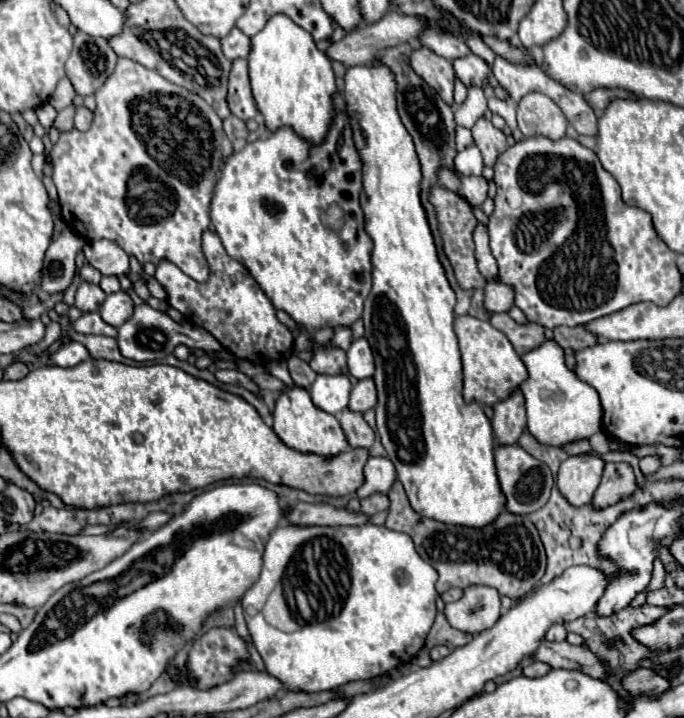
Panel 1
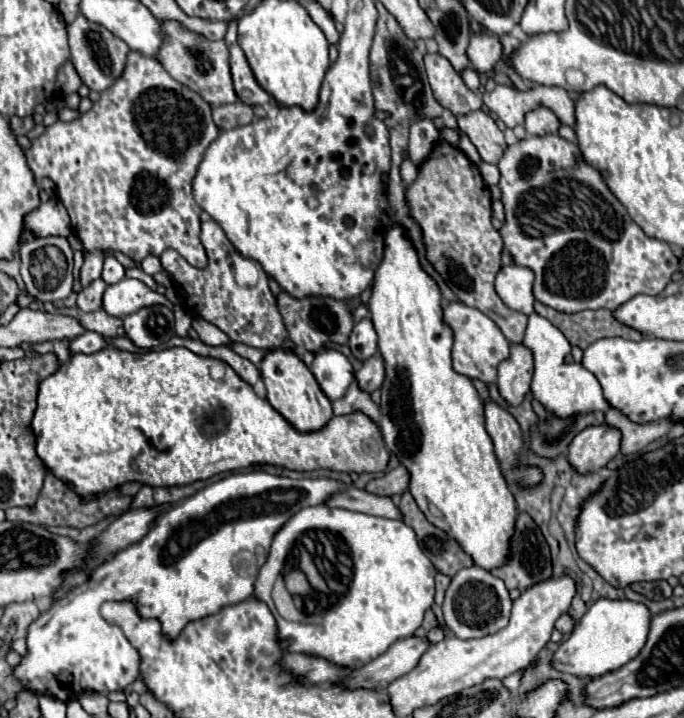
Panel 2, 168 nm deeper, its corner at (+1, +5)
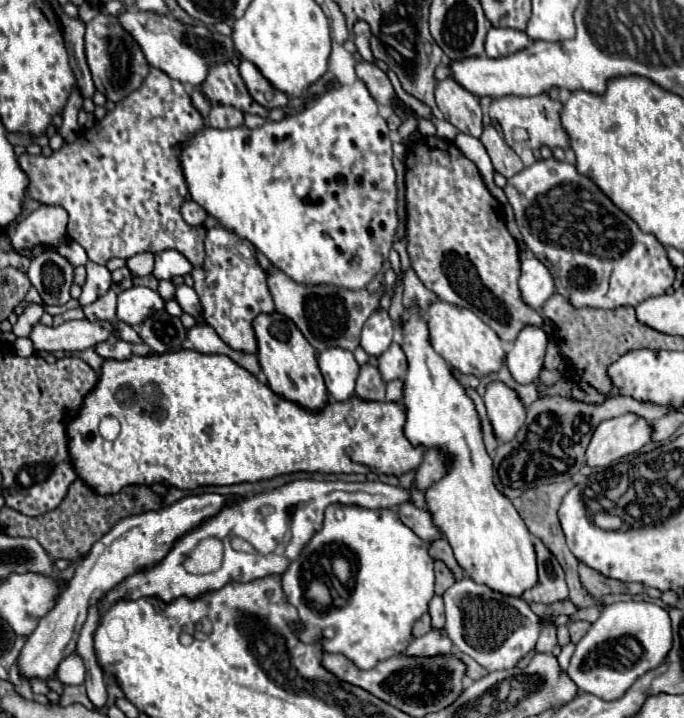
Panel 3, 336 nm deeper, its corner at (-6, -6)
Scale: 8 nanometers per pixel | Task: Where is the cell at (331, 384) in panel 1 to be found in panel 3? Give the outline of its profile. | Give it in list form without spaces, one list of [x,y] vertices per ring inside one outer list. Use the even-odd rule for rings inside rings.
[[[333,347],[319,355],[319,369],[325,379],[325,387],[333,401],[343,403],[353,397],[359,365],[351,351]]]

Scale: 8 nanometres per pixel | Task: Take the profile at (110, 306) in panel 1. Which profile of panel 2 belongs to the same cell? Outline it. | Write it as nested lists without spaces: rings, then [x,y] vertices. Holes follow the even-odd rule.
[[[124,278],[124,280],[108,286],[104,292],[104,310],[116,318],[124,318],[140,308],[154,306],[154,304],[170,306],[166,296],[150,290],[140,280]]]

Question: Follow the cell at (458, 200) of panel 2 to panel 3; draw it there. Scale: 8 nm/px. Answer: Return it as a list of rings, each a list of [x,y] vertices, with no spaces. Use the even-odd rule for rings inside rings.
[[[421,137],[409,147],[407,171],[405,171],[405,201],[407,201],[407,251],[413,269],[427,289],[439,295],[439,299],[465,307],[483,319],[505,343],[513,343],[521,333],[521,327],[529,323],[543,325],[543,317],[529,309],[519,297],[519,249],[509,235],[501,211],[501,203],[487,191],[479,169],[469,161],[453,141],[441,137]]]

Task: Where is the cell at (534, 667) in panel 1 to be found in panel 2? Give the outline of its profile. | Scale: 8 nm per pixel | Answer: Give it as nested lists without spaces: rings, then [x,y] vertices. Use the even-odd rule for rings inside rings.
[[[598,598],[580,618],[572,634],[562,642],[554,654],[554,668],[574,674],[578,678],[598,678],[622,668],[644,648],[650,632],[652,614],[648,606],[632,600]]]

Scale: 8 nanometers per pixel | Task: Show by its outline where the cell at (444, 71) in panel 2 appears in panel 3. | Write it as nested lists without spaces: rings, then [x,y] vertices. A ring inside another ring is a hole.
[[[447,77],[437,83],[435,101],[445,121],[455,125],[461,133],[467,133],[473,137],[481,135],[483,113],[481,113],[481,103],[477,95],[465,91],[455,79]]]

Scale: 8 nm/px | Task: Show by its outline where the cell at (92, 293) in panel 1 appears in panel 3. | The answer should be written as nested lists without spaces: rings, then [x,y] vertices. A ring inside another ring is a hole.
[[[111,287],[103,297],[99,297],[95,303],[83,307],[85,311],[85,317],[89,321],[115,321],[117,315],[115,315],[115,289]]]

